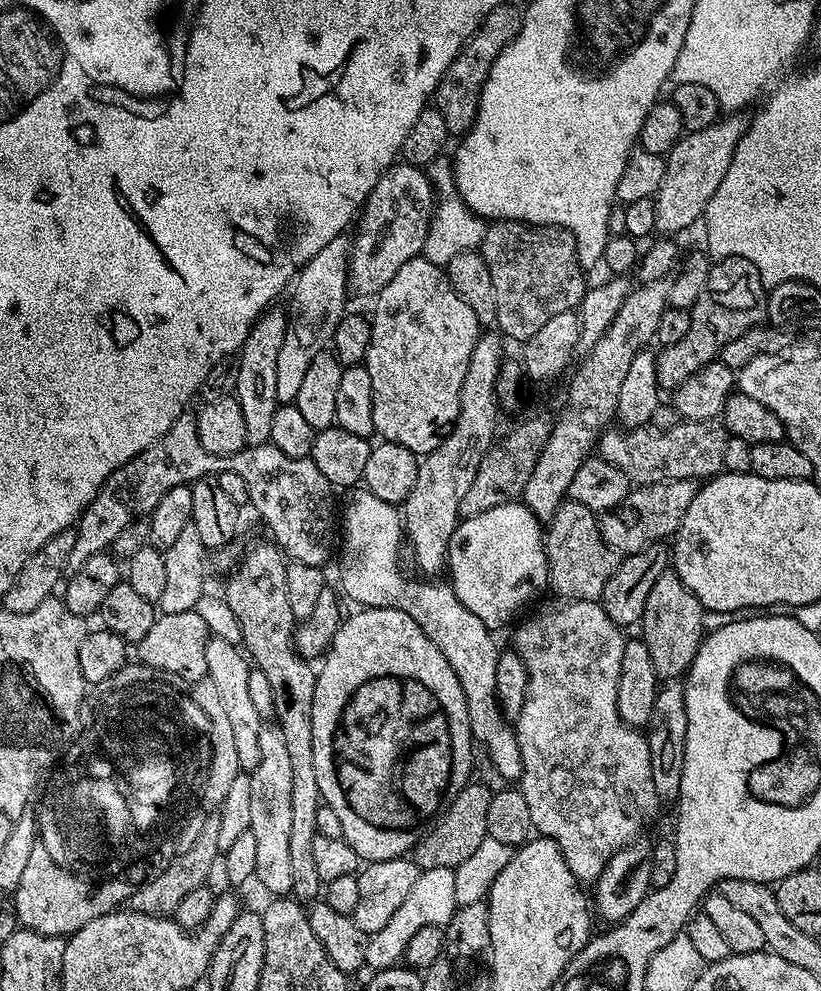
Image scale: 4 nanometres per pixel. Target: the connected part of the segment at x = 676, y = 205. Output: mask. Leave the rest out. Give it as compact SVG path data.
M728 114L715 124L706 126L706 130L684 134L668 151L662 184L654 197L657 233L675 237L675 232L686 231L695 220L697 223L703 217L710 198L714 198L718 186L722 186L722 178L726 178L726 170L730 170L734 150L745 134L746 120L740 116L743 115Z

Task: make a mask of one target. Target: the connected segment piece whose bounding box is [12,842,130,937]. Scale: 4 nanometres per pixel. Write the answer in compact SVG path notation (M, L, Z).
M42 842L36 843L30 854L29 865L25 865L21 881L12 896L18 922L24 919L24 915L32 916L32 920L40 920L40 924L44 924L44 929L51 934L67 937L94 918L102 917L127 903L130 896L120 888L104 888L102 893L88 892L84 884L69 880L67 873L56 866L51 854L51 849Z

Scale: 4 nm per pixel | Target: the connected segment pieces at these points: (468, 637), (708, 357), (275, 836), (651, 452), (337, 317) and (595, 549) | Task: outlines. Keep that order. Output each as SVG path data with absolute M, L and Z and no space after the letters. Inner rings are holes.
M360 486L351 493L352 496L348 500L348 505L342 508L342 539L338 544L338 560L340 556L340 584L343 595L352 601L353 605L363 606L365 608L397 608L406 614L410 614L410 618L414 618L414 622L418 622L418 626L422 626L422 634L426 634L426 638L430 638L430 642L434 642L434 646L438 646L438 650L442 650L442 655L446 657L446 662L450 662L450 670L454 670L454 674L458 674L458 682L462 686L462 694L466 694L466 706L468 707L468 721L470 722L470 730L472 731L472 739L477 745L484 747L484 752L488 755L488 760L492 763L492 768L498 775L504 779L504 782L519 781L522 774L522 756L518 750L518 738L516 737L515 727L506 719L501 707L500 697L496 695L496 675L498 674L498 658L500 652L496 648L496 640L493 629L487 628L482 622L482 618L478 618L471 610L466 610L466 606L462 606L462 602L458 602L458 594L454 594L451 583L436 584L440 582L424 582L428 584L419 584L416 580L407 580L404 572L400 569L400 544L402 548L402 512L397 505L382 502L382 498L377 498L375 494L370 494L367 488Z
M731 256L713 263L706 287L698 294L698 302L690 309L690 331L674 346L663 346L656 358L656 382L661 389L675 390L690 374L698 374L702 366L719 357L726 342L734 342L746 330L763 325L768 311L766 285L758 274L754 262Z
M278 726L261 727L258 734L258 766L250 775L250 831L256 838L254 859L256 862L255 883L260 883L273 897L284 898L294 886L294 866L290 863L290 825L294 814L290 810L292 775L290 774L290 753Z
M719 419L693 420L675 424L670 429L624 428L620 432L605 431L598 441L603 460L618 466L633 485L657 484L667 480L703 482L724 471L728 429Z
M339 236L334 238L334 242L326 242L326 246L322 246L322 250L318 250L318 254L314 254L314 258L310 258L310 262L306 262L296 273L295 281L290 288L292 301L286 304L286 338L282 338L282 351L278 353L277 389L281 404L295 404L310 362L314 362L314 358L318 358L318 354L331 345L334 330L346 315L344 299L350 296L349 255L349 237Z
M567 498L560 503L558 510L554 510L554 518L547 521L544 532L544 553L548 559L548 582L551 591L556 591L555 595L565 600L599 601L606 590L606 582L610 582L614 570L621 562L618 553L602 538L597 513L582 506L582 502L574 502Z

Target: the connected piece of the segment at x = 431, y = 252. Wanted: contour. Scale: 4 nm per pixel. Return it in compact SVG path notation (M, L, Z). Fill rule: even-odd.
M441 153L425 167L428 180L433 186L434 204L430 230L426 234L424 259L441 266L447 266L450 258L457 254L479 249L482 238L486 234L488 224L484 217L474 214L460 196L456 186L455 165L447 153Z

